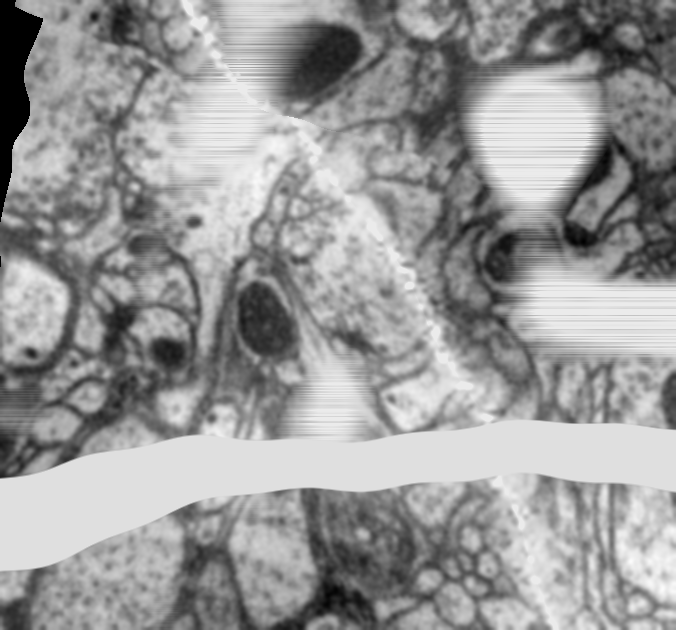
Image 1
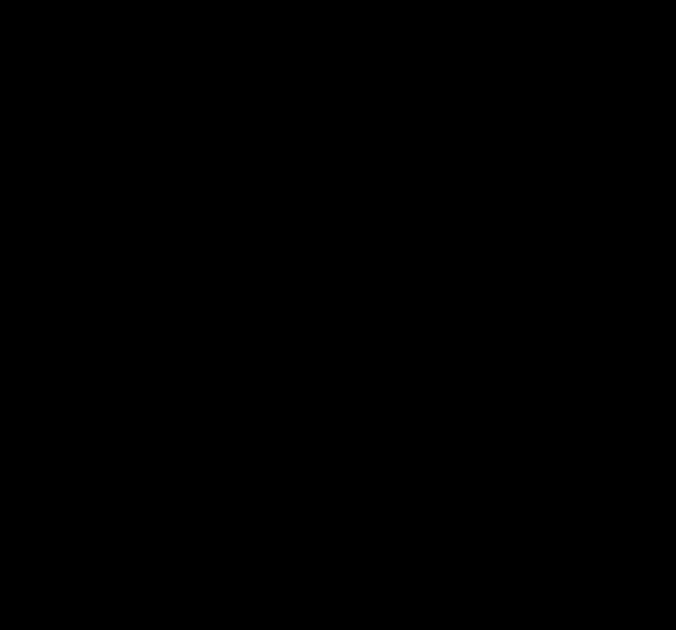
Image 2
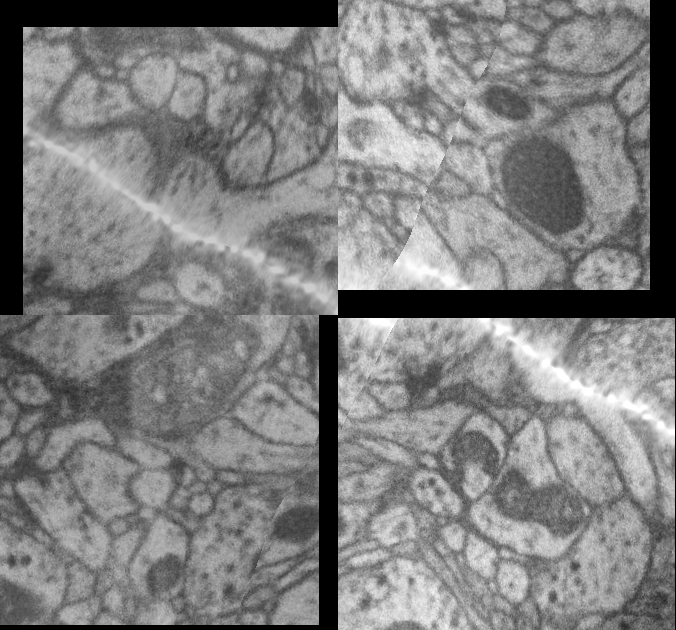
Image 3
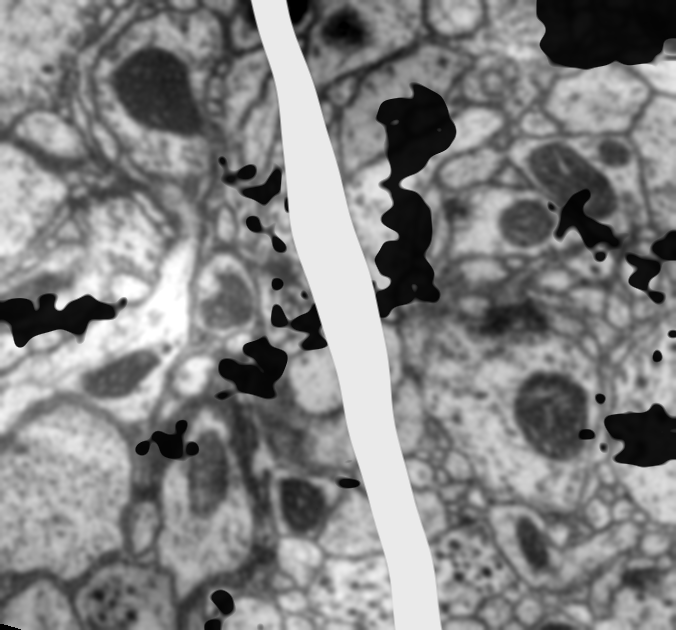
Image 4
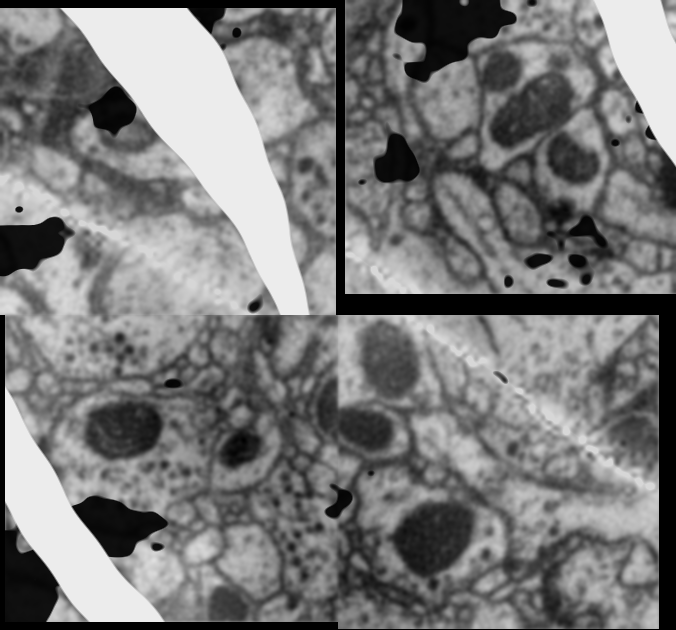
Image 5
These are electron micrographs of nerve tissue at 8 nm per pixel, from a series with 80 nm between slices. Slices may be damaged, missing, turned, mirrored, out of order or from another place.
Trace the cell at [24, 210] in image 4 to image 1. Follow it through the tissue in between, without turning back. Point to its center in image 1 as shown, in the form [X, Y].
[31, 310]

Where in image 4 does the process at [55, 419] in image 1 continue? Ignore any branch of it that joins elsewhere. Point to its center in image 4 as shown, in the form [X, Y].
[2, 350]

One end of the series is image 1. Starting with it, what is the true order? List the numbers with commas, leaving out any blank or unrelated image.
1, 3, 5, 4

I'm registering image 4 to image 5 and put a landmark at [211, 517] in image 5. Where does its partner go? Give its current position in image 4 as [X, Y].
[454, 493]

